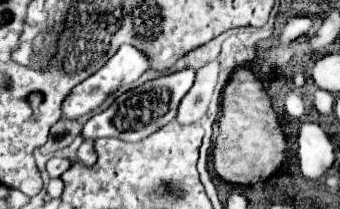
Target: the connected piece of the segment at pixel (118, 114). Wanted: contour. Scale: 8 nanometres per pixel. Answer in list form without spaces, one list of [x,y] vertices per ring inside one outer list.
[[[187,67],[187,69],[175,71],[171,75],[163,75],[163,77],[145,81],[137,89],[131,89],[131,91],[119,95],[105,111],[95,113],[85,123],[85,127],[83,127],[83,145],[79,147],[81,163],[85,163],[85,165],[95,163],[95,149],[93,149],[95,137],[117,137],[117,139],[123,139],[123,141],[141,141],[141,139],[149,137],[151,133],[159,131],[169,121],[173,121],[175,115],[177,115],[179,101],[191,89],[193,79],[195,79],[195,69]]]

